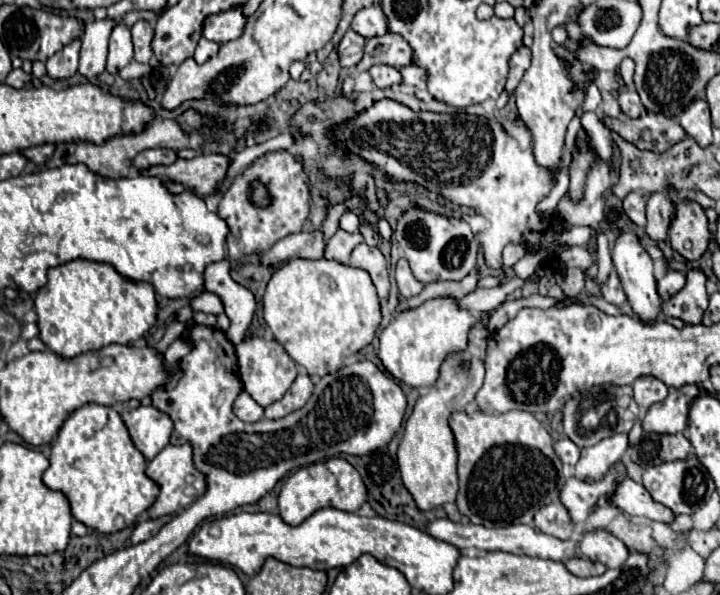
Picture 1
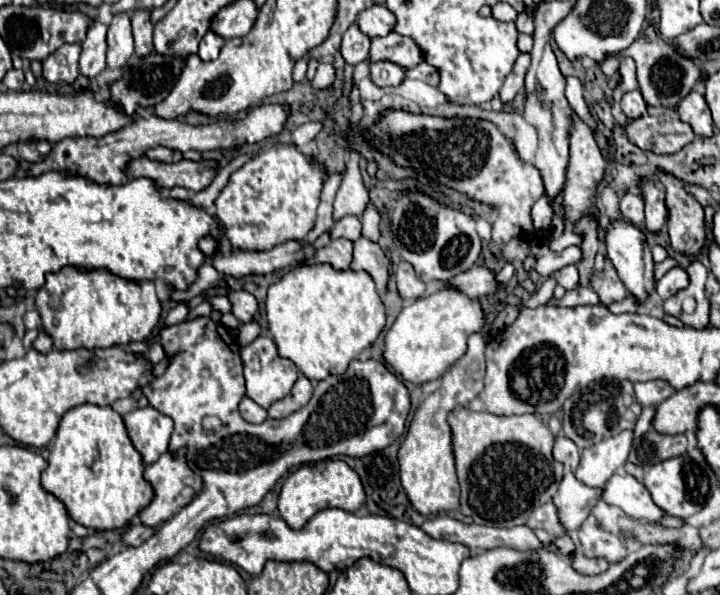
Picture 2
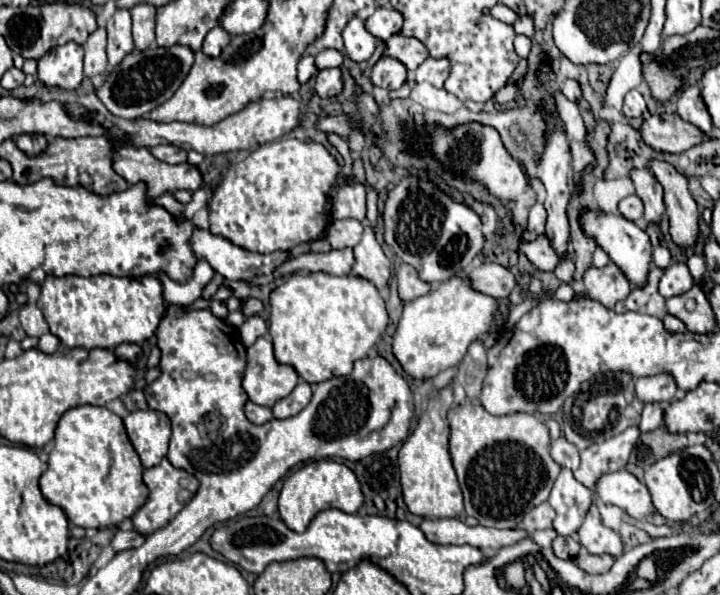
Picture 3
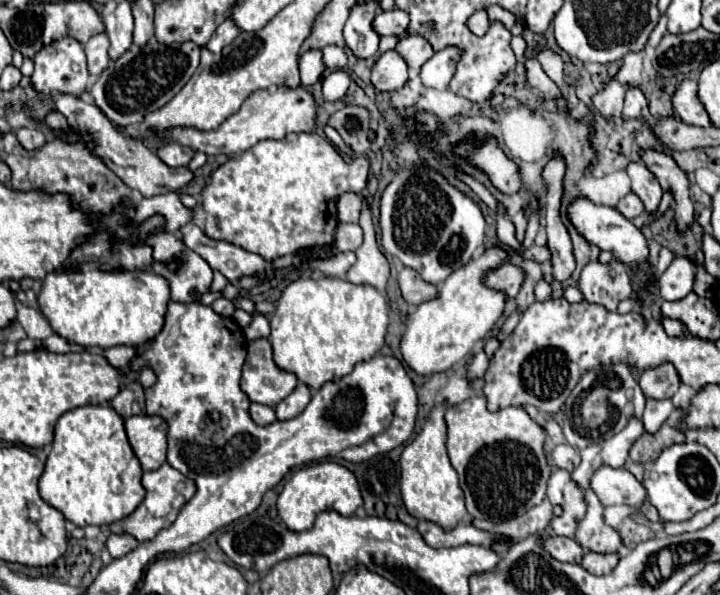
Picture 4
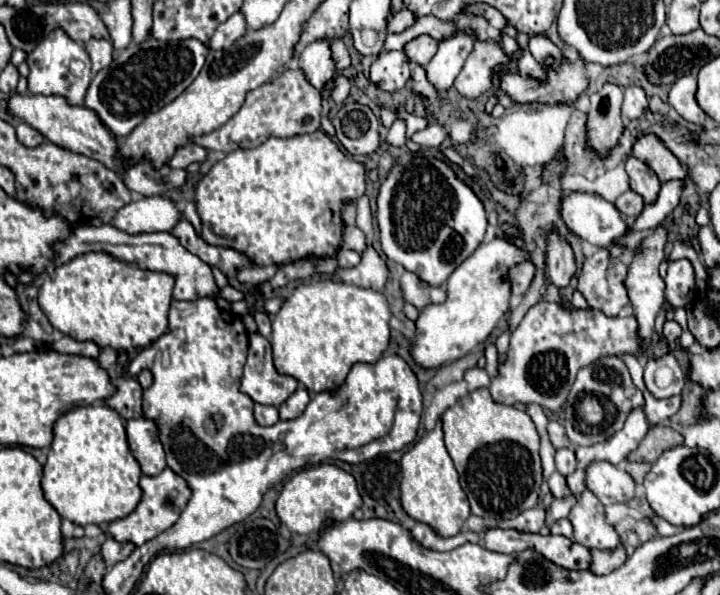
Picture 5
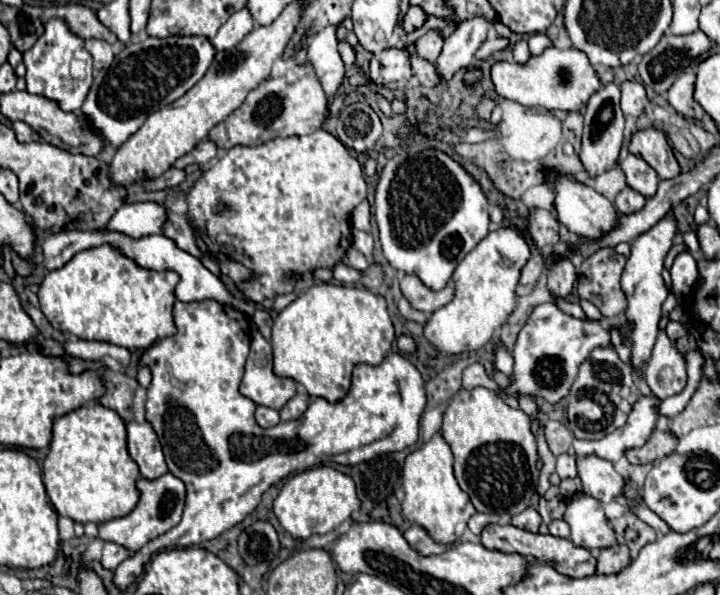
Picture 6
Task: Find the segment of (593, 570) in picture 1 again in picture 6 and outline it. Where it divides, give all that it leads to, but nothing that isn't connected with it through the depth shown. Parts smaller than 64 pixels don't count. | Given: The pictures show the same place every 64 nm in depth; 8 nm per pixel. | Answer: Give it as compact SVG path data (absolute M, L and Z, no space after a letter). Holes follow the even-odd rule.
M618 544L612 548L604 548L600 550L598 556L598 574L618 574L622 572L626 566L630 564L630 550L626 544Z

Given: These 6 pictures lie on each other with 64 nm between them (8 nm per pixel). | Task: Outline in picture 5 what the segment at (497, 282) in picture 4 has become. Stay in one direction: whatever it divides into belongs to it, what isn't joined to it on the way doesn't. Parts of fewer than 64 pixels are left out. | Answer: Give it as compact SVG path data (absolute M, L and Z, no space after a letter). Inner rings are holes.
M526 260L526 262L518 264L516 268L512 268L512 272L510 272L512 294L516 294L516 296L526 294L530 284L532 284L532 280L534 280L534 272L536 272L536 268L534 268L534 264L530 260Z

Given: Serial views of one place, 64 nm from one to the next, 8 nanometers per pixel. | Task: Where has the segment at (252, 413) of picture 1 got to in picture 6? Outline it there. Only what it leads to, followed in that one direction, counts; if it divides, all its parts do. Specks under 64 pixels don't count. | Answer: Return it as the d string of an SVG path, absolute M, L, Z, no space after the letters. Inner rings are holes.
M258 406L256 408L256 422L262 426L262 428L270 428L270 426L276 426L280 422L280 416L276 410L272 408L264 408L264 406Z

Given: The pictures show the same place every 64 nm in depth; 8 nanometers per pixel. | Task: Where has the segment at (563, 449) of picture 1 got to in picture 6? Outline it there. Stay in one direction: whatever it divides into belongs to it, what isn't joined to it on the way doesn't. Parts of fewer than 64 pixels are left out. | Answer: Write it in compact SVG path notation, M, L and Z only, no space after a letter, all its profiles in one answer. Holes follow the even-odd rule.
M562 454L556 458L556 474L564 478L576 478L576 458L572 454Z

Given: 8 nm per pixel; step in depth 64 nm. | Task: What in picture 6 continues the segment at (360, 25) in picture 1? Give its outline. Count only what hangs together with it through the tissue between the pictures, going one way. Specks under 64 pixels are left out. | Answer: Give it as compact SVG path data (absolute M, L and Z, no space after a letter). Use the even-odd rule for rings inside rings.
M410 6L410 10L406 12L404 16L404 32L412 32L412 30L418 30L424 26L424 22L428 20L428 14L420 8L420 6Z

